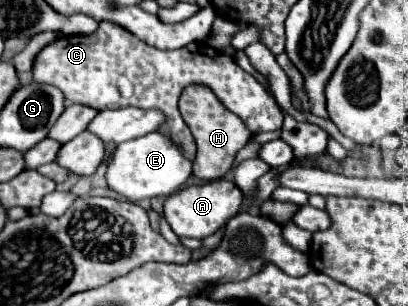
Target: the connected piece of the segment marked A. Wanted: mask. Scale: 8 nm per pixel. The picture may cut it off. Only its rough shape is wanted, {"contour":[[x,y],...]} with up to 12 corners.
{"contour":[[215,179],[169,195],[179,237],[205,239],[239,213],[243,193]]}

